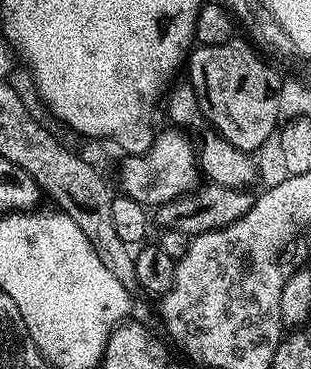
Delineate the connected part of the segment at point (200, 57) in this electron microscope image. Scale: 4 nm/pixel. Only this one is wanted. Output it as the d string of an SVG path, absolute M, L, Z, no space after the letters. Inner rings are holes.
M238 40L218 44L217 46L197 45L191 51L190 57L186 62L188 70L187 81L193 88L197 96L197 104L200 105L200 113L203 114L203 121L212 125L209 126L216 134L220 135L230 143L235 149L245 152L253 152L266 140L270 132L276 128L272 124L272 119L280 117L276 113L276 99L279 90L280 78L273 77L265 70L256 59L240 45Z

